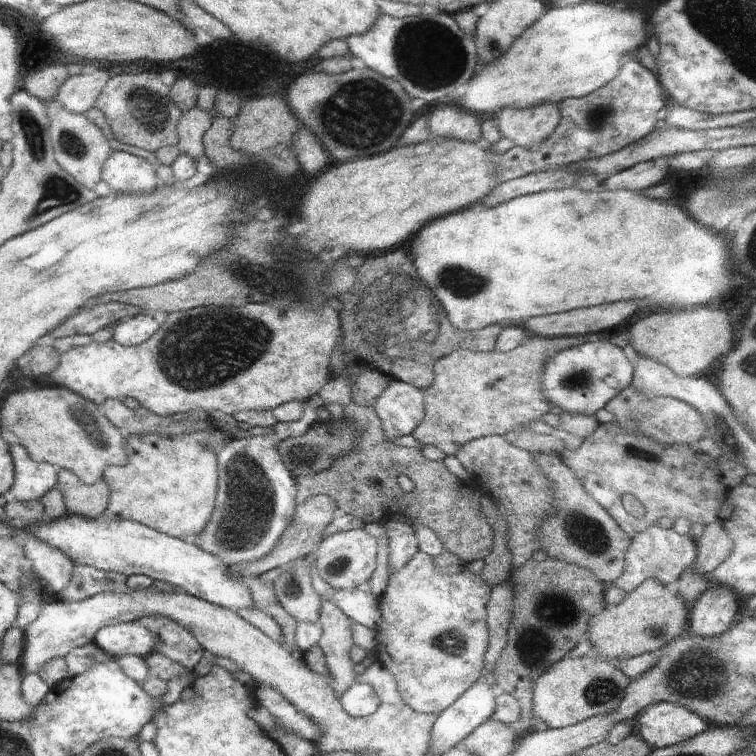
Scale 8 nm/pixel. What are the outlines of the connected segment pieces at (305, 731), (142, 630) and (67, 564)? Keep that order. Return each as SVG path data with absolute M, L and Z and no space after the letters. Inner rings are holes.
M256 682L254 686L262 698L265 709L273 716L273 721L279 724L278 728L282 727L283 731L300 735L315 743L323 735L323 730L319 729L307 714L295 709L295 706L291 705L279 690L268 685L260 686Z
M139 622L120 623L100 629L95 643L104 650L105 658L130 653L146 658L155 645L153 634Z
M19 532L18 537L25 546L26 558L32 560L33 570L50 586L50 590L60 593L66 588L73 573L73 562L61 550L32 538L26 532Z

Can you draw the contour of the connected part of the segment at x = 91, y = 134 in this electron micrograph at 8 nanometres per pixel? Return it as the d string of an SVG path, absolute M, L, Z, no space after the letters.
M54 98L48 106L50 138L57 163L69 170L87 188L98 186L102 182L102 169L106 159L113 153L105 134L84 113L66 110L61 102Z

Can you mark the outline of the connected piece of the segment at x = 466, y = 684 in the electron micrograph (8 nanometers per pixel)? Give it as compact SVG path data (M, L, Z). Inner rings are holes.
M422 551L416 553L398 574L390 577L385 591L380 595L382 622L377 629L372 653L394 676L403 701L411 709L438 716L482 676L489 641L486 608L490 593L491 586L480 574L466 568L454 574L444 574L429 554ZM430 630L442 630L442 634L430 640Z

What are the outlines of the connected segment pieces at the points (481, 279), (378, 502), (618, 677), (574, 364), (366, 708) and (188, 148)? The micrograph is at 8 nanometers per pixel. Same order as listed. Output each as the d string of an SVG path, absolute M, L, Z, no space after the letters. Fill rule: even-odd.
M564 188L564 190L548 190L548 192L520 196L498 206L476 204L466 210L460 209L454 214L448 213L429 220L427 225L421 226L412 239L409 254L413 257L413 265L417 270L419 280L428 288L432 288L452 326L466 332L477 331L496 323L504 324L508 318L516 318L518 322L522 322L522 318L526 320L526 318L542 316L542 314L568 312L574 308L610 304L610 302L620 302L620 300L630 300L630 298L640 300L644 308L688 310L688 308L702 306L702 304L712 302L714 298L724 296L730 288L728 244L722 240L720 233L716 234L712 230L710 234L710 229L697 223L681 205L649 199L644 194L641 196L640 193L628 192L628 190L604 189L601 192L584 192L578 188Z
M372 430L368 438L362 438L362 448L337 457L326 470L321 470L313 475L298 475L298 492L295 498L296 504L300 506L306 499L316 495L328 495L338 507L338 510L348 515L356 516L365 523L374 523L374 518L382 522L390 520L405 522L416 527L420 525L428 527L436 533L442 541L446 551L452 552L463 560L465 564L486 558L493 547L494 531L485 518L477 497L471 494L466 481L458 479L451 474L444 463L424 457L422 451L415 446L402 446L385 441L385 434L381 430ZM400 475L406 475L414 482L414 490L404 492L397 481Z
M564 658L539 676L533 688L533 720L540 718L550 729L562 729L596 714L608 714L624 698L630 678L616 666L592 658Z
M604 340L586 342L582 346L556 353L547 362L544 372L544 396L566 412L594 414L600 408L605 408L612 396L631 384L634 366L630 366L626 356L628 354L622 352L622 348Z
M354 683L341 694L339 703L351 717L365 717L378 708L379 698L370 685Z
M198 106L183 112L177 124L179 150L189 154L194 160L204 155L203 134L210 128L213 119L210 111Z

